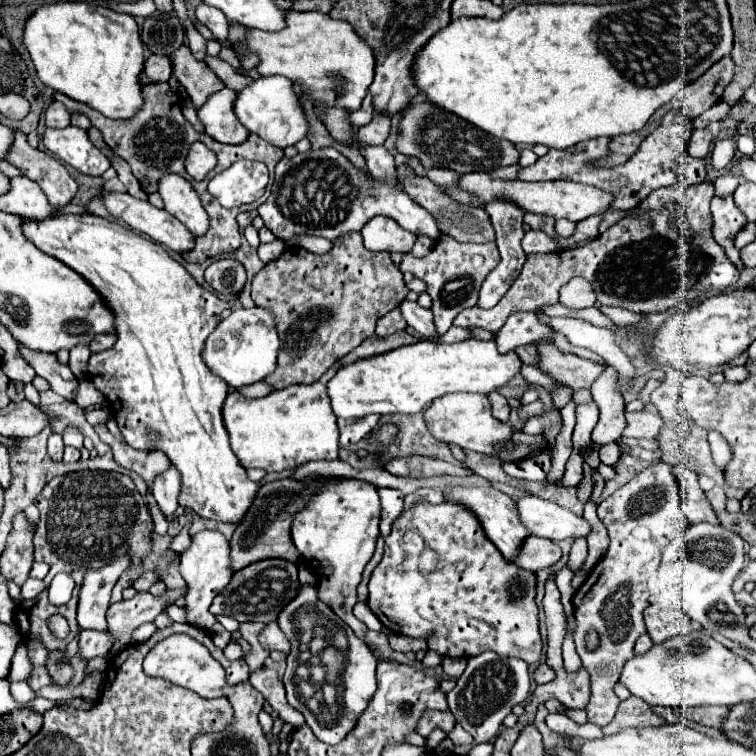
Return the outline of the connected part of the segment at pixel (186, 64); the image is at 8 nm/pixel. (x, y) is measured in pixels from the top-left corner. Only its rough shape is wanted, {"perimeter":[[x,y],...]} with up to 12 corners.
{"perimeter":[[181,45],[169,55],[173,75],[197,109],[223,81]]}

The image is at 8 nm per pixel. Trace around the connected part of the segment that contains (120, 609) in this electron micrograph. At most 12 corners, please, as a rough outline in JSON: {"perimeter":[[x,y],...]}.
{"perimeter":[[167,589],[163,597],[137,593],[107,611],[115,639],[111,655],[131,645],[131,633],[153,621],[167,603],[185,591]]}

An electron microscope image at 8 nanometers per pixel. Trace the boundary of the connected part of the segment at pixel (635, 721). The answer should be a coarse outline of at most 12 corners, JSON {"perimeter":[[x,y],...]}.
{"perimeter":[[643,699],[619,703],[603,727],[611,735],[625,727],[665,725]]}

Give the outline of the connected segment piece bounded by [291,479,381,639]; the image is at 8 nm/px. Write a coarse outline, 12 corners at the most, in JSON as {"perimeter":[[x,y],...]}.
{"perimeter":[[325,485],[291,527],[319,599],[361,639],[355,589],[381,523],[379,489]]}

